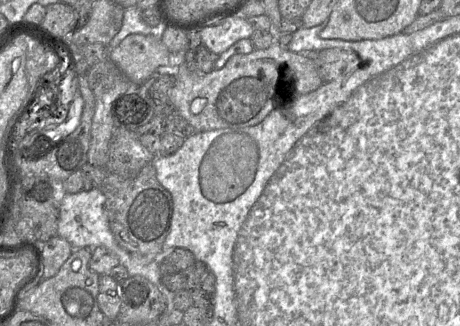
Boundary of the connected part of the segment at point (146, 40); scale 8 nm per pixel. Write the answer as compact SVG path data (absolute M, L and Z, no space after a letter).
M158 33L128 35L117 47L109 50L108 59L121 70L133 85L141 80L148 80L160 66L174 65L174 56L162 43Z

